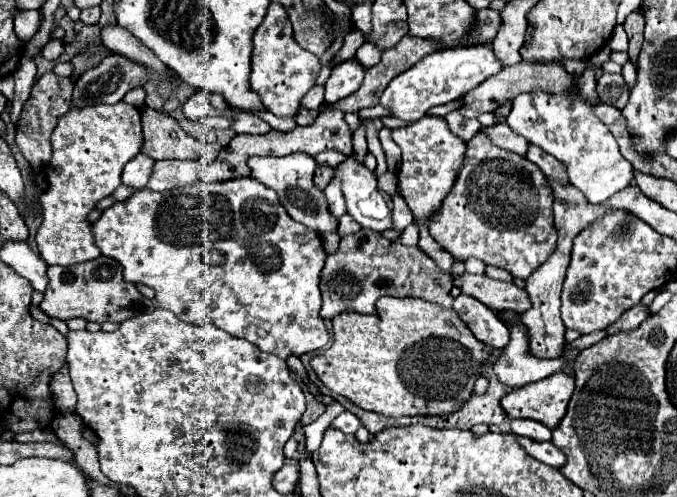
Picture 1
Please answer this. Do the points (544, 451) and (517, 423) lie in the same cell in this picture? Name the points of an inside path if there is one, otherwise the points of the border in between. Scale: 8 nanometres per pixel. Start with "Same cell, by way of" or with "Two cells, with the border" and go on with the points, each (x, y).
Two cells, with the border (508, 430), (511, 430), (512, 432), (519, 434), (520, 436), (527, 436), (528, 438), (532, 438), (532, 440), (551, 440)

